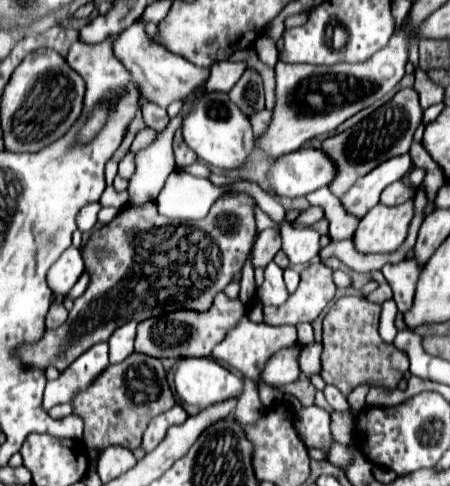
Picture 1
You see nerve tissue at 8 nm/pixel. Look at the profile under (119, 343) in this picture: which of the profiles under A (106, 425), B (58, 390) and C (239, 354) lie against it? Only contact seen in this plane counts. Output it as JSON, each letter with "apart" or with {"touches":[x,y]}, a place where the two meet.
{"A":{"touches":[122,359]},"B":{"touches":[108,351]},"C":"apart"}

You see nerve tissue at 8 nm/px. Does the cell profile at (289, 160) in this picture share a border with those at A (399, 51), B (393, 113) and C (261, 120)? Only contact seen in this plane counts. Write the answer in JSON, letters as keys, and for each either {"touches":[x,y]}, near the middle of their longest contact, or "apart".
{"A":{"touches":[287,153]},"B":{"touches":[331,163]},"C":"apart"}

